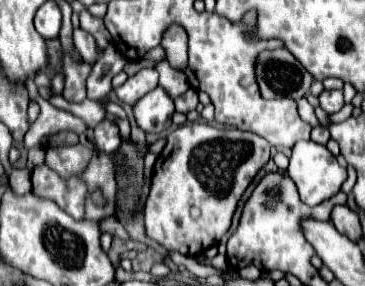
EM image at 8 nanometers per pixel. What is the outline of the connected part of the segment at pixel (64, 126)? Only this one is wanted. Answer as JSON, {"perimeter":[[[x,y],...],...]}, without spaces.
{"perimeter":[[[28,78],[26,81],[26,87],[30,99],[36,101],[40,106],[38,118],[24,136],[24,145],[27,150],[40,146],[43,136],[53,134],[53,131],[54,133],[73,131],[80,135],[88,129],[82,119],[67,111],[57,109],[48,100],[43,99],[39,95],[38,87],[32,78]]]}

